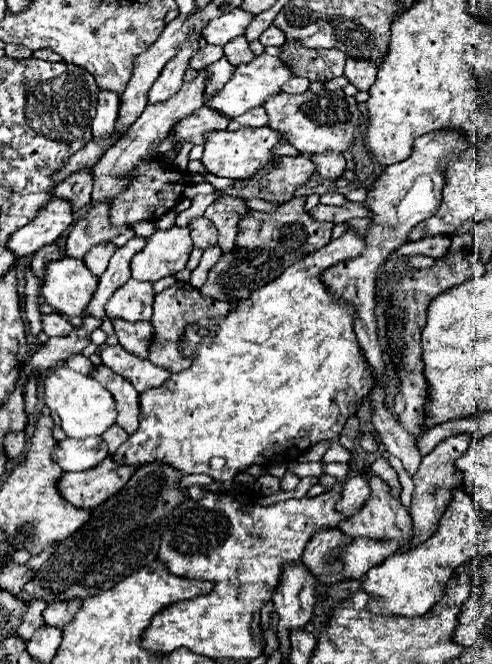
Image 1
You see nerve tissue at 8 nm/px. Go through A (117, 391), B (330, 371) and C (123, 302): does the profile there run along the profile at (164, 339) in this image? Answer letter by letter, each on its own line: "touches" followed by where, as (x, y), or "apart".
A: apart
B: touches (179, 340)
C: touches (152, 306)

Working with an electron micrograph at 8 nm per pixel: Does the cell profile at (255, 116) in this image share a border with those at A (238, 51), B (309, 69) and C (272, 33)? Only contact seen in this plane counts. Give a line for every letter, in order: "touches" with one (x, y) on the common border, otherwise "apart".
A: apart
B: apart
C: apart

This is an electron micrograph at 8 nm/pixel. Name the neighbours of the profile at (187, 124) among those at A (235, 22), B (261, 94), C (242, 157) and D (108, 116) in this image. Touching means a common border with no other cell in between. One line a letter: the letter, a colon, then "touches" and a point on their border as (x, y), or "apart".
A: apart
B: touches (216, 111)
C: touches (211, 131)
D: apart

